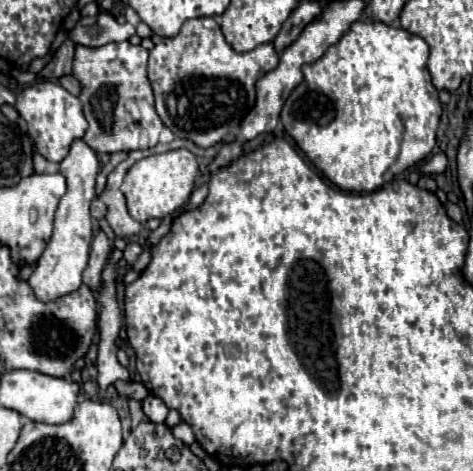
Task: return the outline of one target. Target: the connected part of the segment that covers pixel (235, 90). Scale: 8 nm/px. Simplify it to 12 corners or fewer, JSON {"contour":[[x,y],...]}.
{"contour":[[212,18],[150,50],[156,112],[178,138],[234,138],[272,44],[234,52]]}

